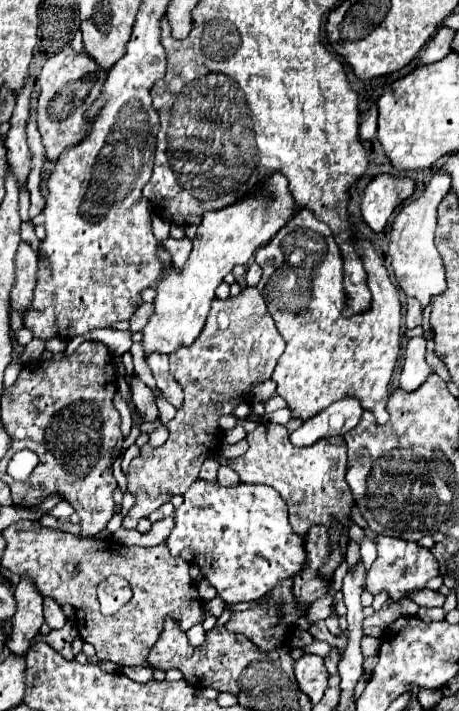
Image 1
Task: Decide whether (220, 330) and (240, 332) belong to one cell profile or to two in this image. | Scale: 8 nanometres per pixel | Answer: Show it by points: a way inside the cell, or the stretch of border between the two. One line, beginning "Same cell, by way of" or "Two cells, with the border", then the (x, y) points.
Same cell, by way of (229, 335)

